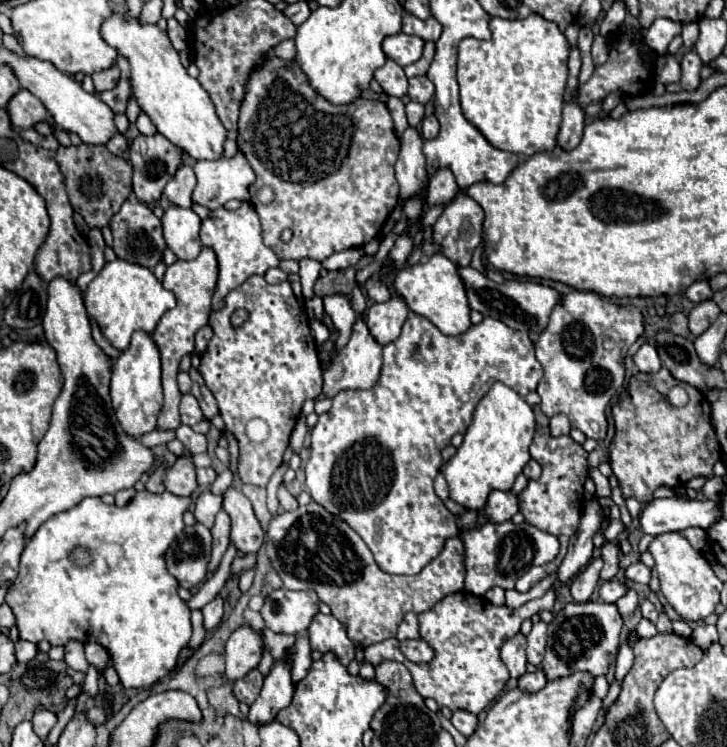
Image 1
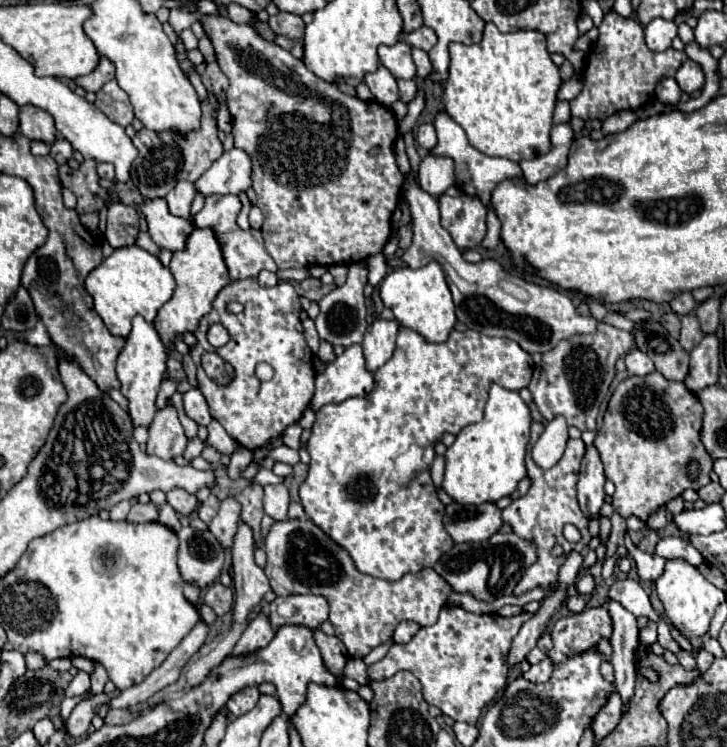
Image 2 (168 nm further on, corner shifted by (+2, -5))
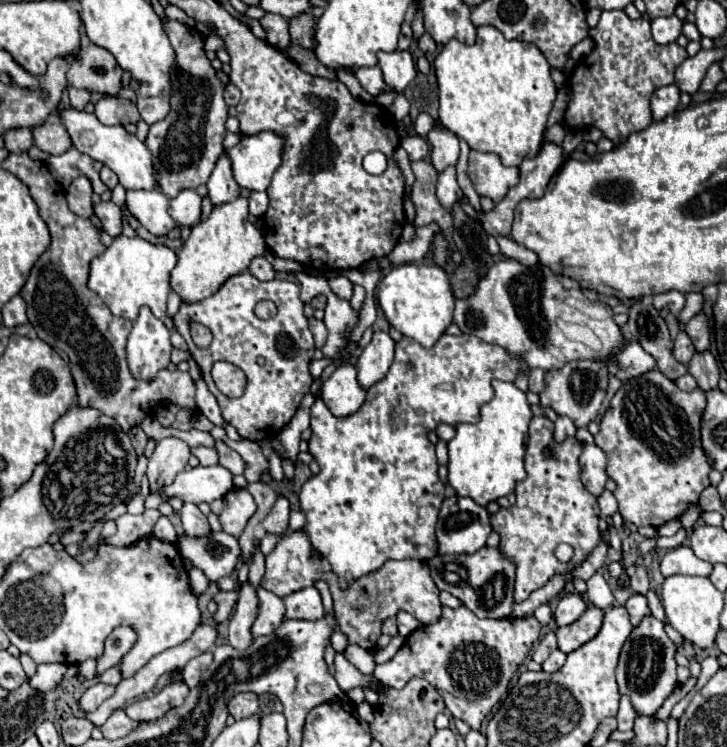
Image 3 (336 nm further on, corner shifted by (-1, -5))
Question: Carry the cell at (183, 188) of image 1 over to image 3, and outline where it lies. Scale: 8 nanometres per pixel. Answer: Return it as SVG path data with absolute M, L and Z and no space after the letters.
M182 190L178 196L170 200L168 212L178 224L178 228L192 228L200 222L200 214L202 214L200 200L202 198L194 190Z

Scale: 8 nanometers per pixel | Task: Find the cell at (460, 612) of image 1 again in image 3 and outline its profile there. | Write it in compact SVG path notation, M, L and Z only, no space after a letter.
M442 606L440 620L416 628L390 662L374 668L374 676L390 688L404 688L416 676L428 680L444 696L454 718L464 720L472 730L480 730L482 720L506 696L510 678L538 638L540 624L534 616L482 620L464 606Z

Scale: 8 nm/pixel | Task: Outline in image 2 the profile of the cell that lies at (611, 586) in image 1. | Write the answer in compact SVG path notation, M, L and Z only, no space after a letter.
M631 578L617 580L607 592L607 600L619 602L635 616L647 616L651 620L657 618L651 602L649 602L649 596L645 594L645 590L641 588L641 584L637 580L631 580Z

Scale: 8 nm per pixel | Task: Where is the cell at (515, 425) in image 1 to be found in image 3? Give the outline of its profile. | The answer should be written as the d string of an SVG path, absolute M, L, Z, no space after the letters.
M492 380L494 398L480 408L480 420L476 424L456 424L456 436L448 442L448 484L454 488L458 496L468 496L476 504L486 506L500 496L514 492L516 482L526 478L524 470L524 454L526 454L526 438L528 438L528 424L532 420L532 410L526 398L526 392L518 390L512 382Z

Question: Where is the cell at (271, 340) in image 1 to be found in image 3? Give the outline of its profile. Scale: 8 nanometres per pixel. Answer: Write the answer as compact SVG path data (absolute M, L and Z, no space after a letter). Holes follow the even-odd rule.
M240 272L236 276L230 276L212 296L194 304L182 302L172 320L176 332L180 332L188 342L188 350L200 366L202 378L206 380L210 392L218 398L224 420L232 424L246 440L274 440L278 436L278 430L282 430L290 422L302 396L312 386L308 366L314 356L314 338L304 316L300 284L290 280L260 282L258 278L252 278L250 272ZM260 300L272 300L278 308L276 316L268 320L256 318L254 306ZM190 320L210 328L214 340L208 348L198 348L192 342L188 328ZM218 360L230 362L246 374L248 386L240 398L228 398L216 388L210 370Z

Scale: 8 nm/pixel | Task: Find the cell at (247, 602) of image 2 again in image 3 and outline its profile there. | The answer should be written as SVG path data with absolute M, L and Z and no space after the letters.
M242 584L240 586L240 598L234 608L234 614L230 618L230 628L228 628L228 644L236 650L246 650L254 638L252 638L252 624L258 616L258 596L254 586Z

